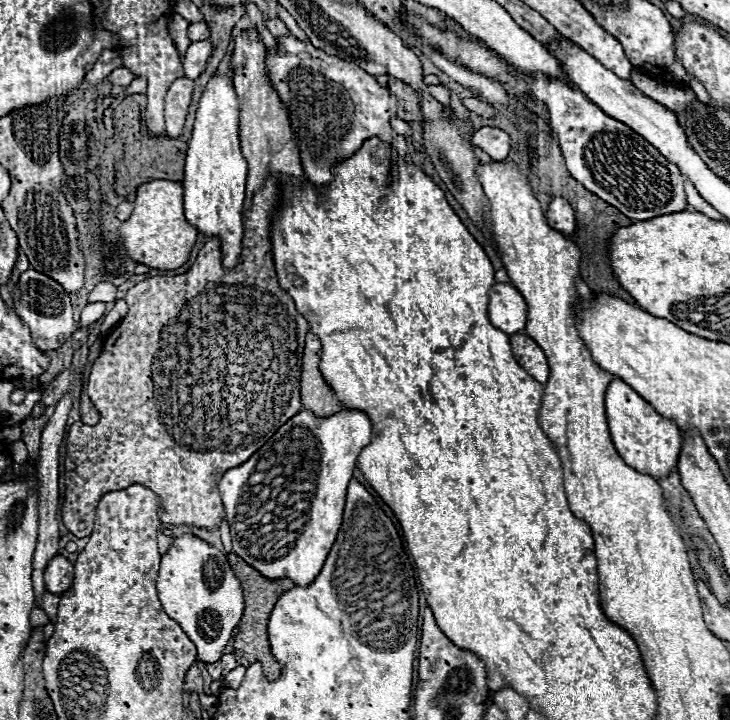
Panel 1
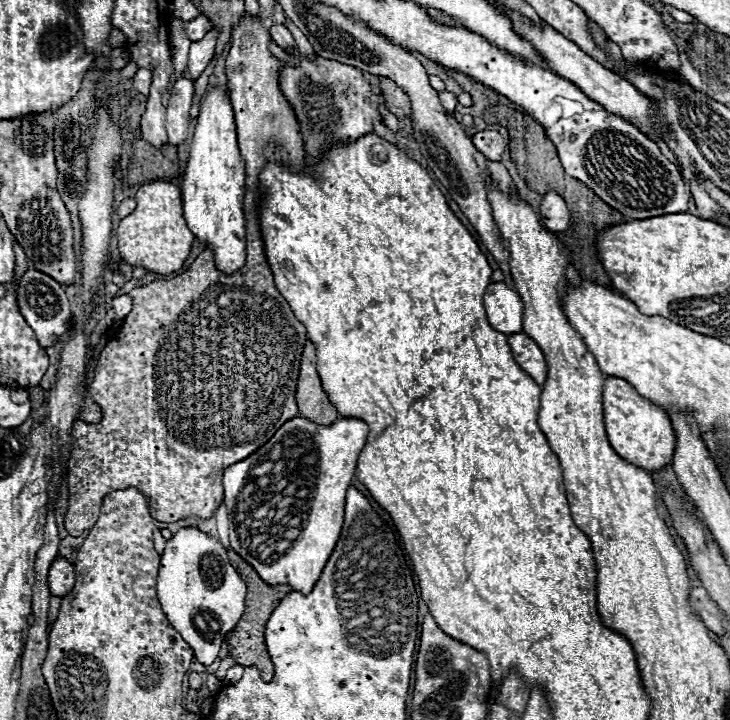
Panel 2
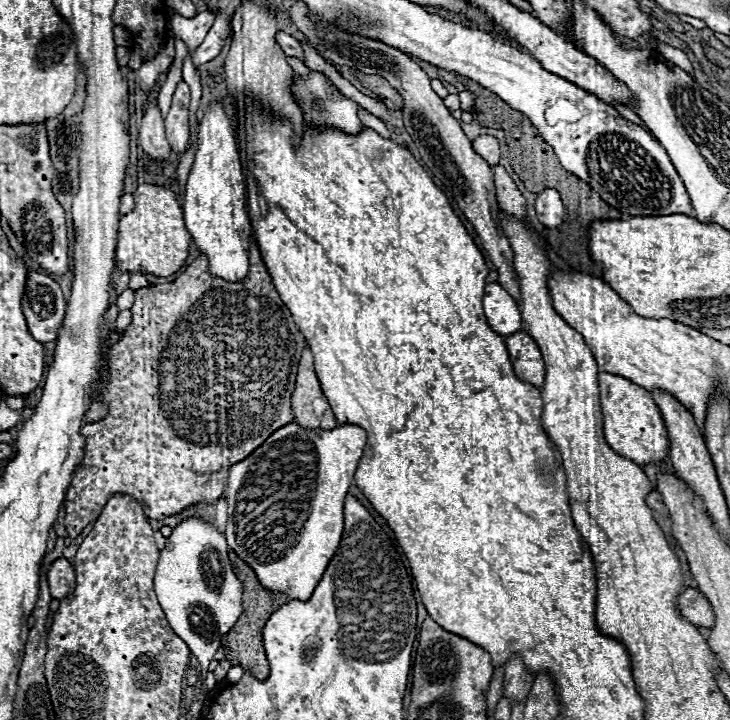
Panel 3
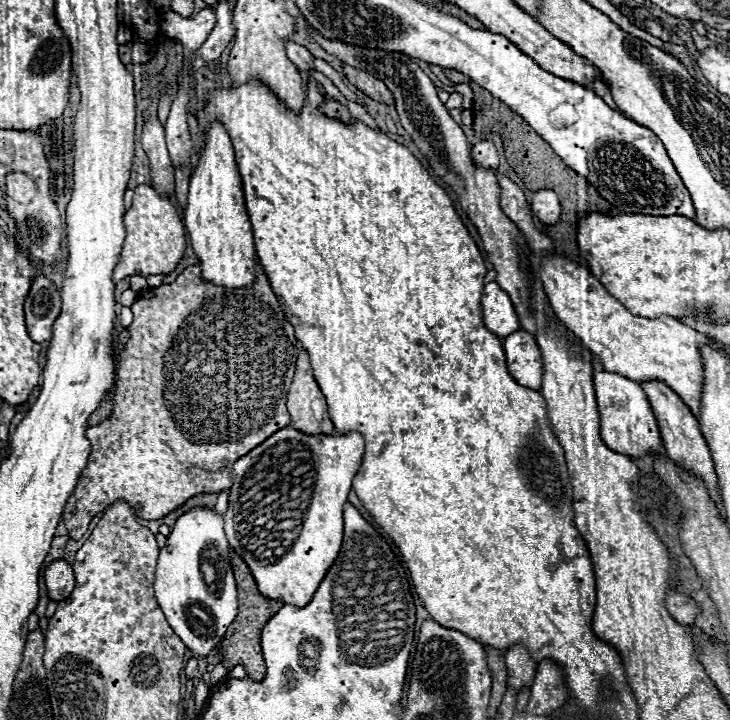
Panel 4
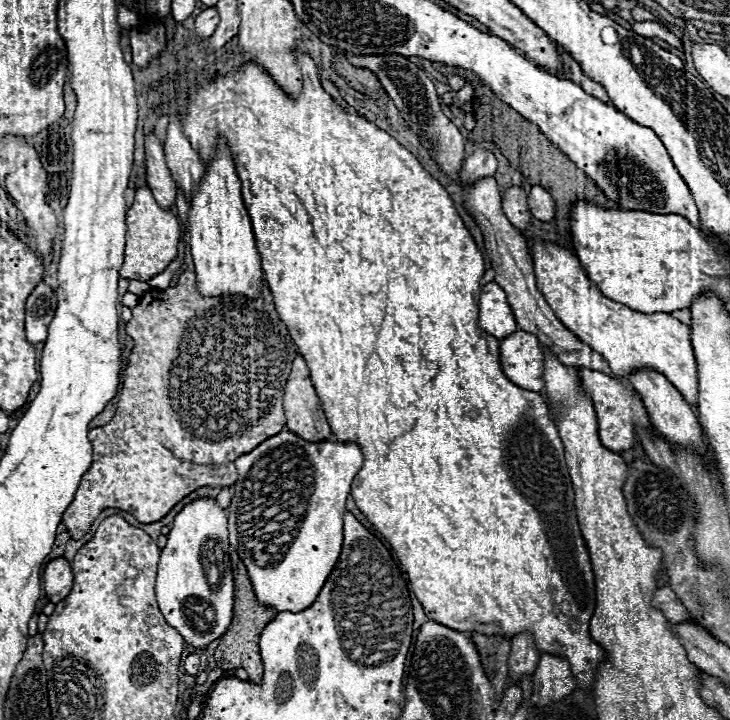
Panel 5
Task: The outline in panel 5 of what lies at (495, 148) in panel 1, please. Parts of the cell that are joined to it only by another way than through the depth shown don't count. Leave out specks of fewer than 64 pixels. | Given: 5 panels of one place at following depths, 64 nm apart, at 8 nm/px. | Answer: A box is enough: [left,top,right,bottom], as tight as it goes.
[460,150,498,186]

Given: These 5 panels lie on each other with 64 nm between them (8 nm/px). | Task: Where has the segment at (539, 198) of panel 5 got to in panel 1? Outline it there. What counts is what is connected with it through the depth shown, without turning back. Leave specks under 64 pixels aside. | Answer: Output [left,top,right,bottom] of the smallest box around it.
[546,196,576,234]

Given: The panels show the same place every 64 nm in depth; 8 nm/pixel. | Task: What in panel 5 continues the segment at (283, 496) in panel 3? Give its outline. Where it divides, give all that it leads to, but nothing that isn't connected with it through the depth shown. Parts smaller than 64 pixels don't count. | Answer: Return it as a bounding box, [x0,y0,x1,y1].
[228,430,362,612]

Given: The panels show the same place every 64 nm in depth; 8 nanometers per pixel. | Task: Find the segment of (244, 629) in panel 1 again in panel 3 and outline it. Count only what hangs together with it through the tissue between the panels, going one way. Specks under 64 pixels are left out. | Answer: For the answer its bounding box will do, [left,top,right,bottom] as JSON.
[224,550,288,680]

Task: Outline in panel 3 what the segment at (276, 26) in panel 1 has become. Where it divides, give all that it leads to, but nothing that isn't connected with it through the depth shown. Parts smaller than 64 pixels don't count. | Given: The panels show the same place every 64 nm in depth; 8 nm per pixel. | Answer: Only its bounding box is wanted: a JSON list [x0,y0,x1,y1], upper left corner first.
[276,32,304,62]

